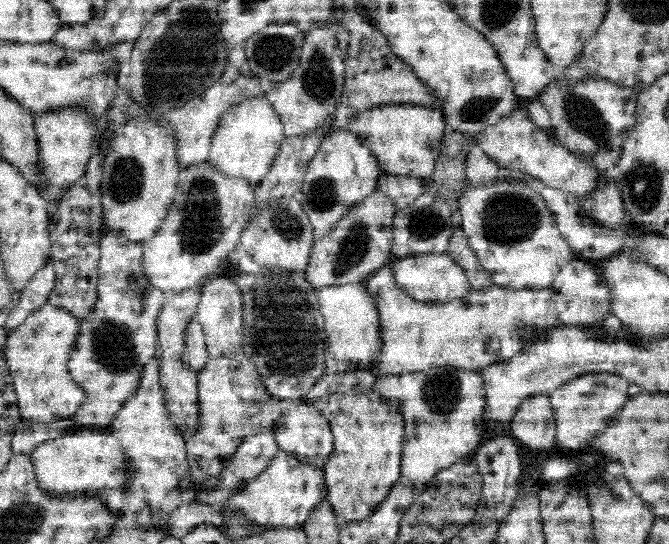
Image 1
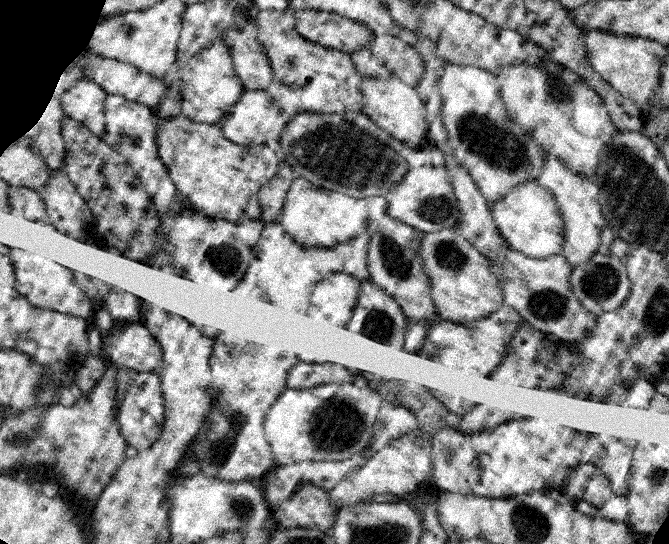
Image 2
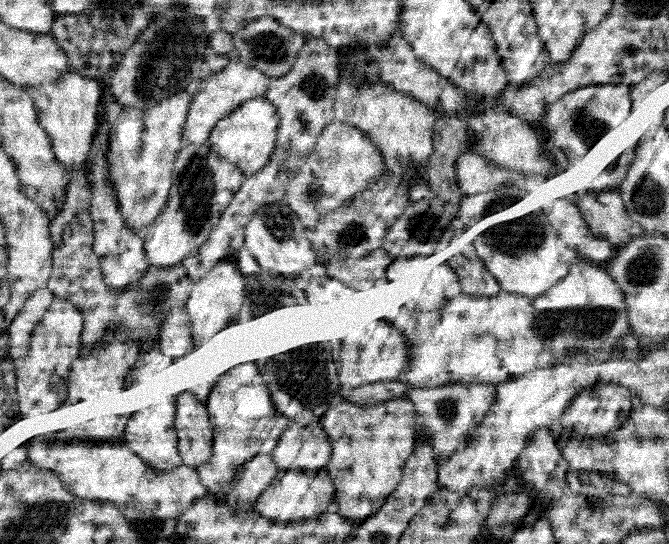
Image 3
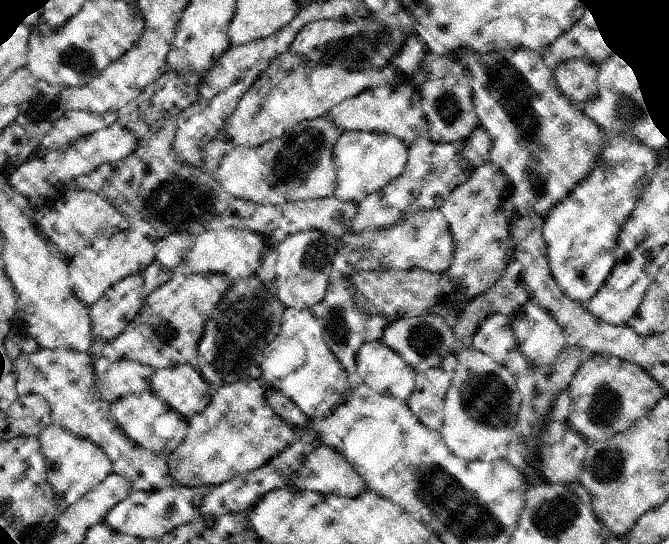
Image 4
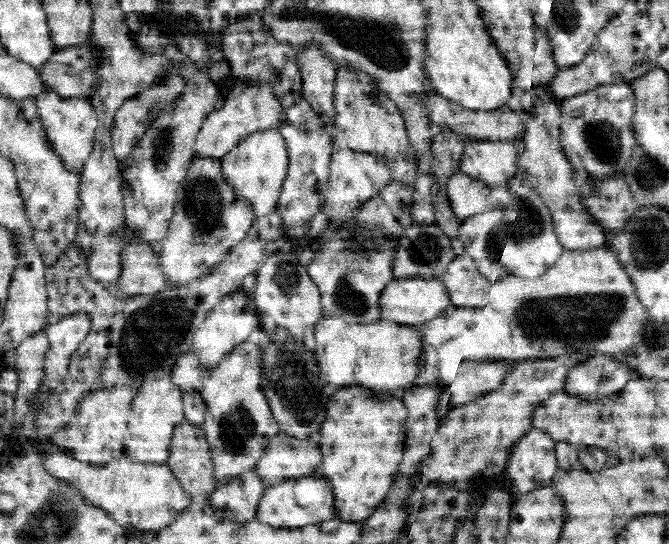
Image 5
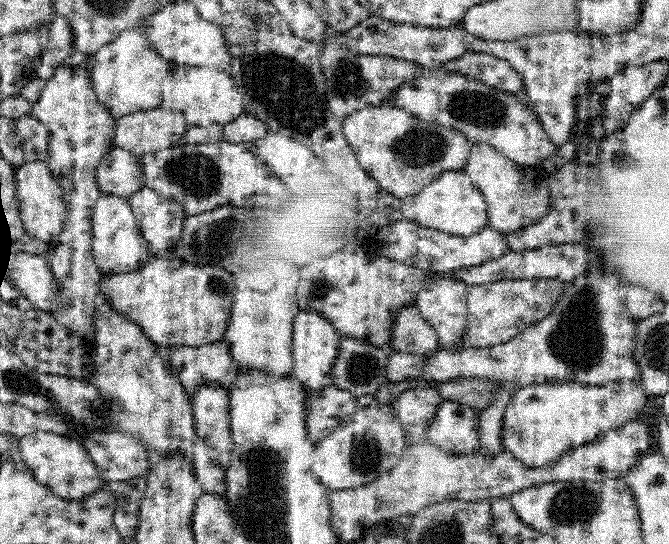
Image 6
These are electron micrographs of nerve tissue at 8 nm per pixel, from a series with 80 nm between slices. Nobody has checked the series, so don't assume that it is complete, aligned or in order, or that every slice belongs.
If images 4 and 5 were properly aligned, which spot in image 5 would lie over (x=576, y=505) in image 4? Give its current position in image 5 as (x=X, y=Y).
(x=655, y=224)

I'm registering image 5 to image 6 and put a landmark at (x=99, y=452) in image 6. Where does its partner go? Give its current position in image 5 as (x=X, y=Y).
(x=525, y=489)

